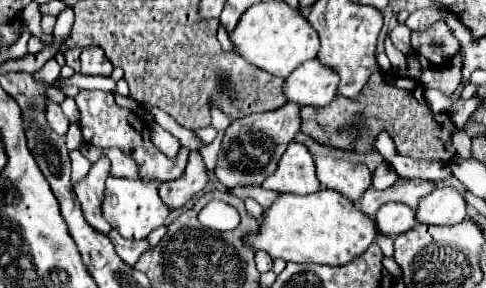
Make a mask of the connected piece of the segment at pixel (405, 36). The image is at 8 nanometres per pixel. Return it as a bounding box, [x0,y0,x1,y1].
[388,24,412,54]

